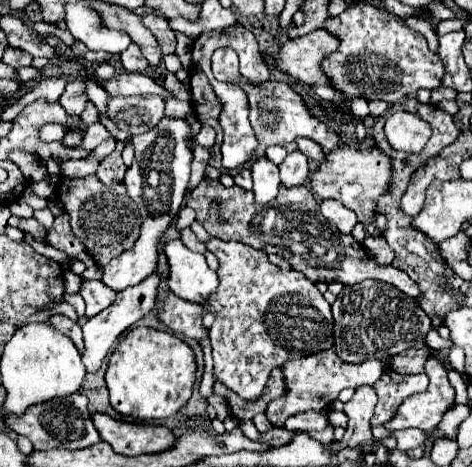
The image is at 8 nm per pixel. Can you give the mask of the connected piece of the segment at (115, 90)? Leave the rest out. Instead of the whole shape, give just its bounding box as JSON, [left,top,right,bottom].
[103,72,172,100]

